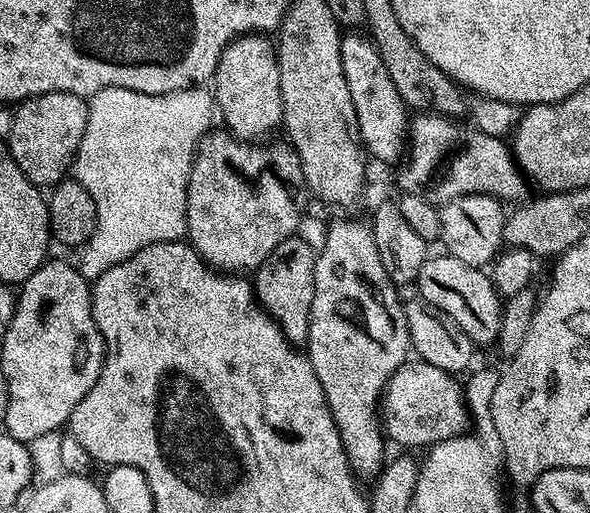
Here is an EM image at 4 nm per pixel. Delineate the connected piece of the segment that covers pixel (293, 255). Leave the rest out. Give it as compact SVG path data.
M294 236L277 245L275 252L271 252L271 256L267 256L267 260L263 260L263 264L255 271L255 293L258 302L281 325L285 337L294 344L304 343L309 337L313 269L316 263L315 252L307 244L307 240Z

